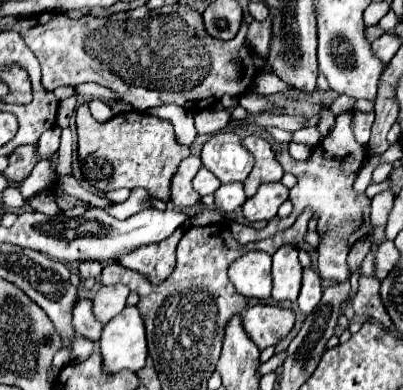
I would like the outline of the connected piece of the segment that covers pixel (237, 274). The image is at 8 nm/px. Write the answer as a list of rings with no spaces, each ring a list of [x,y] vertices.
[[[251,251],[239,257],[229,267],[229,279],[237,293],[247,299],[269,299],[271,297],[271,257],[263,251]]]

